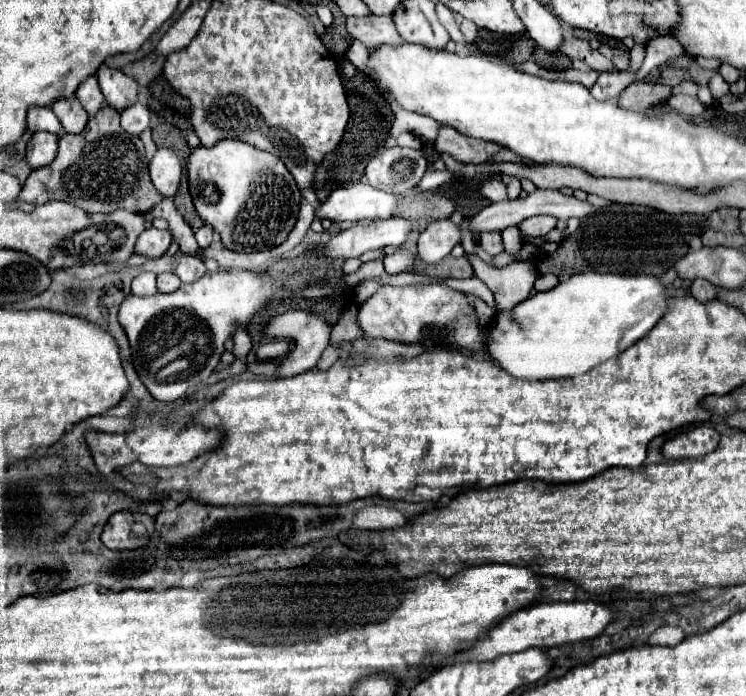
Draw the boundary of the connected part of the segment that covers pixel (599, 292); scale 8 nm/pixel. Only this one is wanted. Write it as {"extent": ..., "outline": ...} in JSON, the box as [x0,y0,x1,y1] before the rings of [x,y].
{"extent":[485,271,669,381],"outline":[[[593,271],[571,275],[567,281],[559,283],[551,291],[535,293],[511,311],[499,311],[495,317],[495,325],[489,331],[485,347],[491,359],[497,361],[497,365],[501,365],[509,375],[519,379],[543,381],[579,377],[589,369],[601,365],[603,361],[617,357],[621,351],[645,337],[667,311],[667,299],[669,297],[665,295],[665,285],[661,285],[657,277]]]}

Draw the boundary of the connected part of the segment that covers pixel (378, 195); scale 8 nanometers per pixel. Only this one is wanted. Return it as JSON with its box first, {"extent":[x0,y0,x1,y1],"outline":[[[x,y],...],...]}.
{"extent":[315,183,397,221],"outline":[[[355,183],[335,189],[317,209],[315,217],[329,221],[389,219],[397,207],[397,195],[379,191],[369,183]]]}

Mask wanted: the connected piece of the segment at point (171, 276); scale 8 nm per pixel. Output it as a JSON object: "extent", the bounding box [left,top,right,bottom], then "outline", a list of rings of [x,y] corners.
{"extent":[157,273,181,293],"outline":[[[161,273],[157,275],[157,291],[159,293],[173,293],[181,285],[179,277],[175,273]]]}

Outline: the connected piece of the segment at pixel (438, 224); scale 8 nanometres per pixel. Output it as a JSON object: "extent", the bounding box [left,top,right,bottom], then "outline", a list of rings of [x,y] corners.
{"extent":[417,219,461,263],"outline":[[[449,219],[445,221],[431,221],[419,235],[417,249],[419,257],[425,263],[437,263],[445,255],[451,253],[451,249],[461,243],[461,231],[457,225],[453,225]]]}

